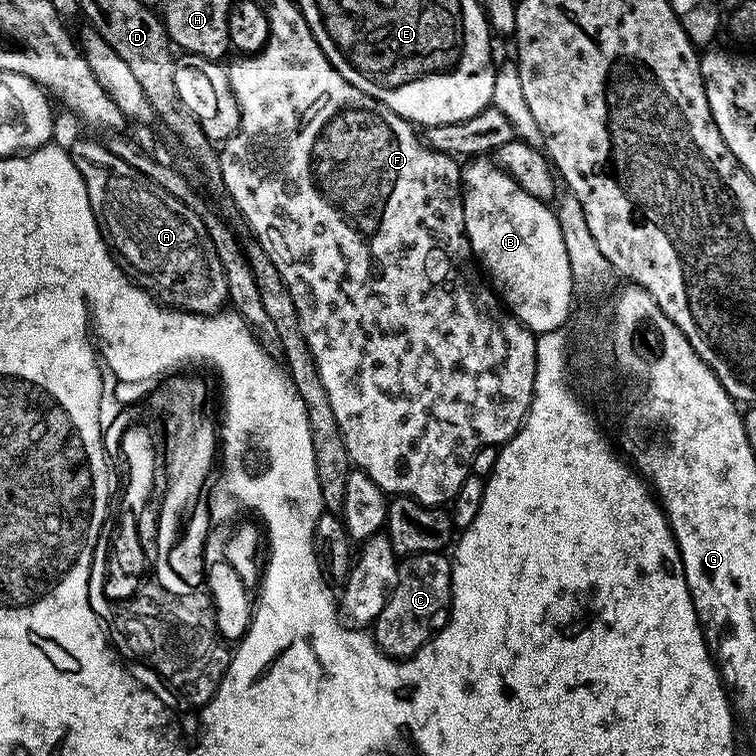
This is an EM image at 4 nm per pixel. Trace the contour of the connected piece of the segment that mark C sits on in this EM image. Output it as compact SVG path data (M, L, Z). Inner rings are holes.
M443 551L414 553L398 564L398 578L371 629L376 647L393 658L410 658L448 625L452 610L452 561Z

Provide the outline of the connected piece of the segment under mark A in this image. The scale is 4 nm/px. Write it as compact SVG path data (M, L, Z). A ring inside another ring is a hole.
M76 140L70 144L70 151L74 166L78 166L78 174L82 174L86 182L88 200L92 203L92 212L108 251L116 257L117 264L123 268L129 280L169 308L197 312L199 316L219 313L229 303L226 274L218 258L218 250L214 250L214 242L210 242L210 234L206 234L202 218L178 202L174 194L166 194L166 190L146 178L146 174L137 172L133 166L122 162L122 158L115 157L104 142Z

